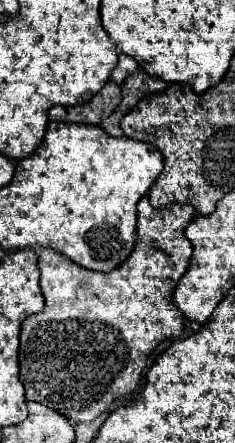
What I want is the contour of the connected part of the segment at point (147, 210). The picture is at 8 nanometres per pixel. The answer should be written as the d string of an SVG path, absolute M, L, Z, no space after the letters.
M144 195L138 203L134 251L110 273L88 271L48 247L40 251L38 269L46 307L44 311L30 315L22 323L20 333L20 381L26 389L28 401L38 401L62 413L72 423L86 423L104 413L116 397L122 397L138 387L140 373L154 347L166 337L178 337L184 329L184 315L172 303L172 291L186 273L192 257L192 245L186 239L184 229L194 215L196 211L192 205L172 203L156 209Z

